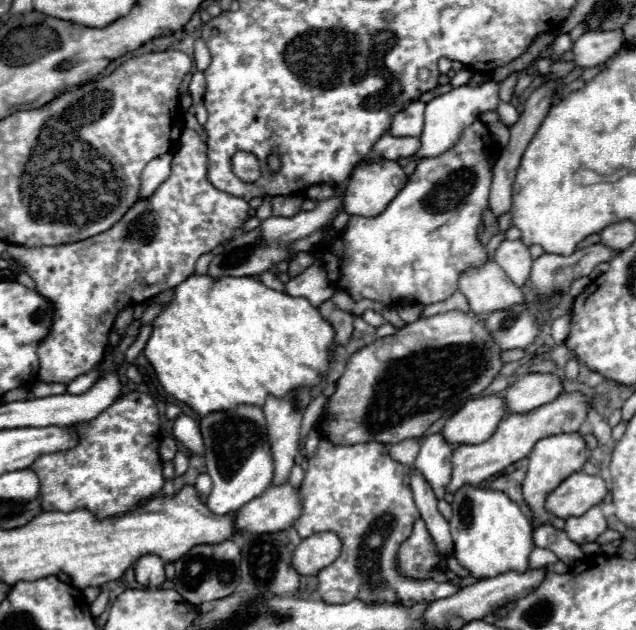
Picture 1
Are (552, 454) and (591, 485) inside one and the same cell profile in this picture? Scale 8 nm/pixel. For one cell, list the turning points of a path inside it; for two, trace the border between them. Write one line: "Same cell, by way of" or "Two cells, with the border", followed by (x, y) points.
Two cells, with the border (551, 519), (550, 513), (545, 509), (545, 501), (548, 494), (553, 492), (572, 474), (585, 470)

